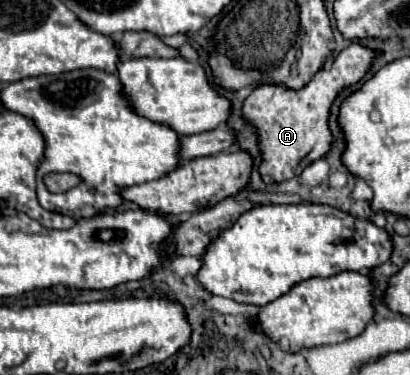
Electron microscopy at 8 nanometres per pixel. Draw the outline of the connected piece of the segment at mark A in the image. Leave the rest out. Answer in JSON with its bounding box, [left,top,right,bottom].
[241,43,375,183]

